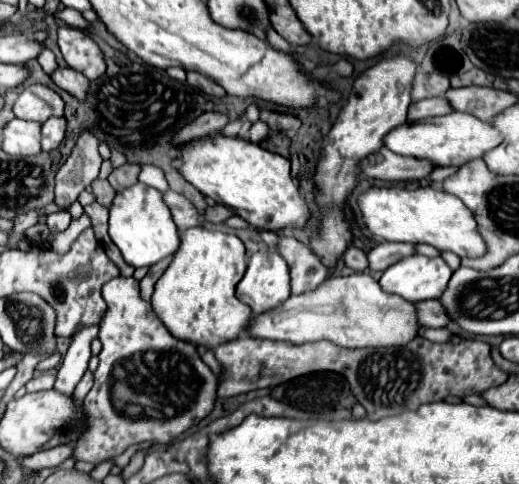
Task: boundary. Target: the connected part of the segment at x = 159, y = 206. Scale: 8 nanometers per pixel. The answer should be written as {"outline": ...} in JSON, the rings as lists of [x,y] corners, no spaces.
{"outline":[[[140,182],[116,194],[116,198],[110,206],[108,234],[110,234],[112,242],[120,248],[126,264],[130,264],[134,268],[152,266],[168,256],[174,256],[176,248],[180,244],[176,224],[172,222],[170,210],[162,200],[162,192],[158,192],[156,188],[144,186]]]}

